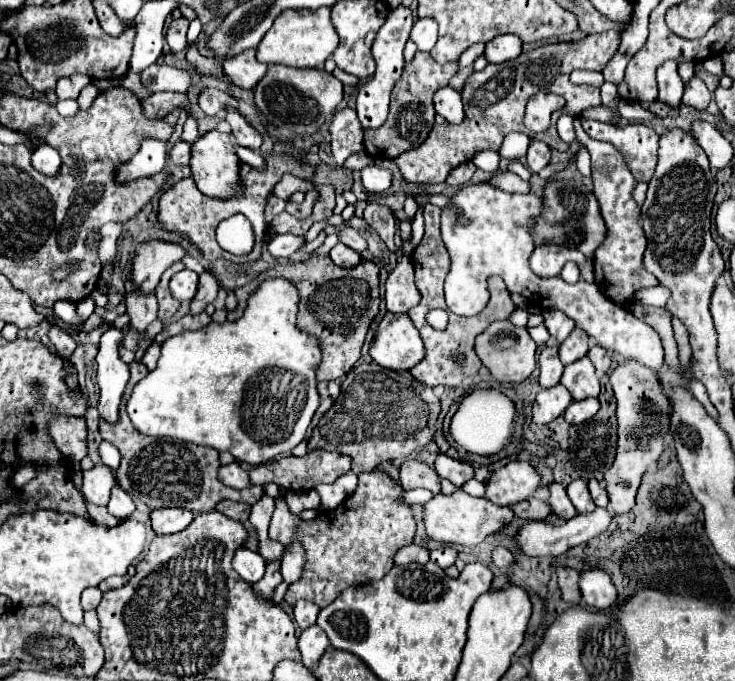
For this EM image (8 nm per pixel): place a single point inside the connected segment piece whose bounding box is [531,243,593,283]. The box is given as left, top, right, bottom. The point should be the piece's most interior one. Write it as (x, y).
(547, 261)

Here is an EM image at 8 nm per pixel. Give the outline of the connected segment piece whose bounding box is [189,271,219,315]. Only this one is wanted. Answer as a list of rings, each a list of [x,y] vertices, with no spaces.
[[[209,271],[203,273],[203,275],[199,277],[199,289],[197,289],[197,295],[191,299],[189,315],[199,315],[199,313],[203,313],[205,307],[217,297],[217,289],[219,289],[219,285],[217,285],[215,277],[209,275]]]

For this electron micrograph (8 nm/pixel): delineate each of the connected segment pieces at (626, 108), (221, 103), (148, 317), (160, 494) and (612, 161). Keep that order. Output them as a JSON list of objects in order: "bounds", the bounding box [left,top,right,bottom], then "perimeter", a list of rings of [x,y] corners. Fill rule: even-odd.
[{"bounds":[619,101,655,123],"perimeter":[[[621,101],[619,103],[619,113],[621,113],[623,119],[637,121],[637,123],[645,123],[645,121],[653,121],[655,119],[655,113],[647,111],[637,101]]]},{"bounds":[199,87,237,117],"perimeter":[[[213,87],[201,89],[201,93],[199,93],[199,107],[201,107],[207,115],[211,115],[211,117],[219,115],[219,111],[225,109],[225,105],[237,107],[237,101],[235,101],[229,93],[223,93],[223,91],[213,89]]]},{"bounds":[125,283,157,361],"perimeter":[[[125,283],[127,293],[125,293],[125,303],[127,303],[127,315],[131,317],[131,327],[139,331],[139,349],[135,353],[135,361],[143,357],[143,353],[153,345],[153,337],[145,335],[145,329],[151,325],[151,321],[157,319],[157,299],[155,295],[139,295],[133,291],[133,283]]]},{"bounds":[101,365,263,513],"perimeter":[[[129,365],[131,369],[131,377],[119,407],[119,421],[115,425],[109,425],[101,419],[101,437],[109,443],[113,443],[123,459],[121,465],[117,469],[117,479],[119,479],[119,487],[125,489],[127,493],[131,493],[133,497],[141,499],[143,503],[147,503],[151,509],[163,509],[163,507],[183,507],[189,509],[193,513],[205,513],[205,511],[213,511],[215,505],[223,499],[231,499],[231,501],[243,501],[253,505],[255,501],[259,501],[263,497],[263,487],[253,485],[247,489],[231,489],[225,487],[219,479],[217,479],[217,471],[221,467],[219,463],[219,451],[211,449],[211,447],[201,447],[201,445],[189,445],[183,441],[175,441],[169,437],[145,437],[139,435],[137,429],[133,427],[133,423],[127,417],[125,405],[127,399],[133,391],[133,387],[149,373],[145,365]],[[171,465],[173,473],[171,473]],[[163,467],[167,467],[169,471],[163,471]]]},{"bounds":[577,129,659,307],"perimeter":[[[583,129],[577,131],[577,139],[587,147],[591,153],[591,169],[593,169],[593,193],[599,199],[601,213],[607,225],[607,237],[601,245],[601,249],[595,251],[595,285],[605,293],[607,299],[621,307],[629,307],[635,299],[635,291],[641,287],[653,287],[659,281],[643,267],[643,251],[647,247],[645,233],[639,223],[639,205],[633,201],[631,191],[635,189],[637,181],[633,173],[629,171],[625,157],[621,155],[615,145],[601,143],[591,139]]]}]

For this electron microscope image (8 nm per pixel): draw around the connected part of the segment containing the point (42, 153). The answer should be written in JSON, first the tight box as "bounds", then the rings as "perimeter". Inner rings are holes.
{"bounds":[31,145,61,177],"perimeter":[[[43,145],[43,149],[35,149],[31,157],[33,169],[37,169],[45,177],[55,177],[61,167],[61,155],[51,145]]]}

